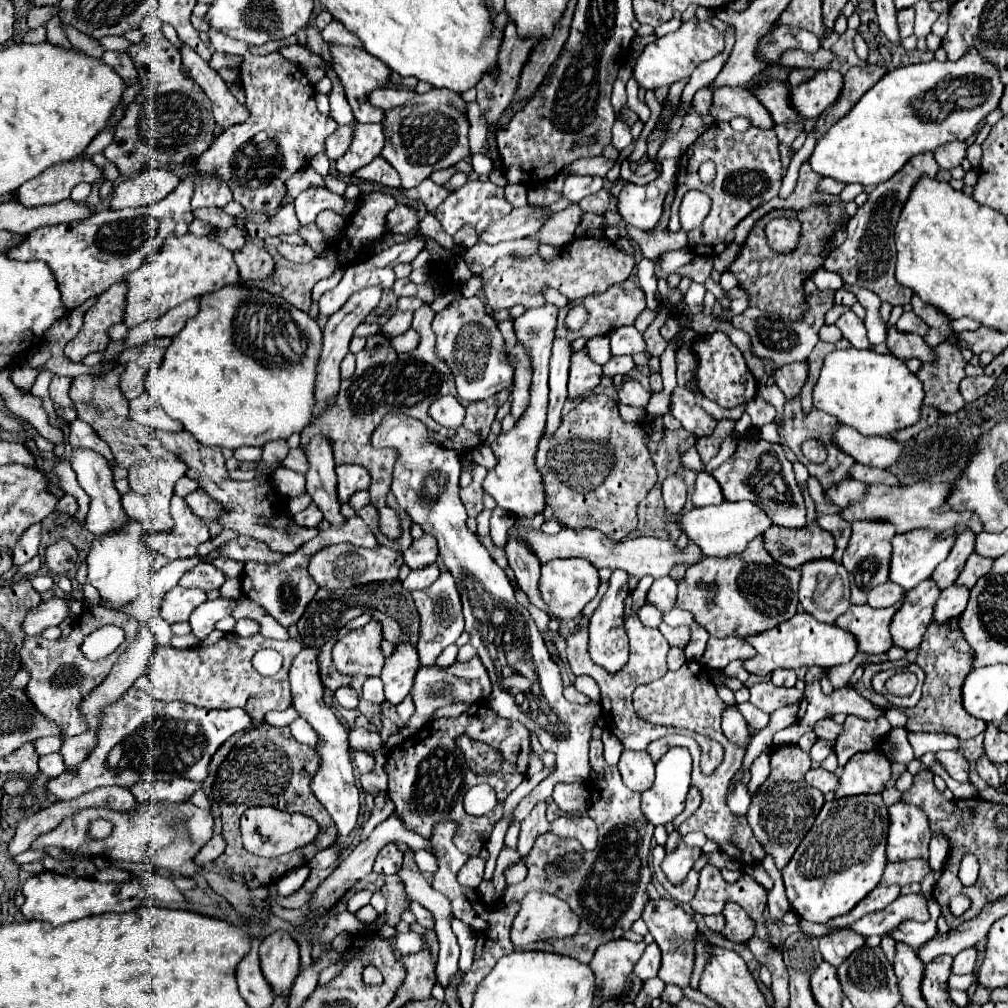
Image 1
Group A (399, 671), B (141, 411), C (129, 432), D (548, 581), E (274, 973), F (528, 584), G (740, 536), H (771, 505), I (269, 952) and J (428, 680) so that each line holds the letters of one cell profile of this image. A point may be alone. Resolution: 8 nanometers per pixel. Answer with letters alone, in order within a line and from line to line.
A
B
C
D
E I
F
G
H
J

